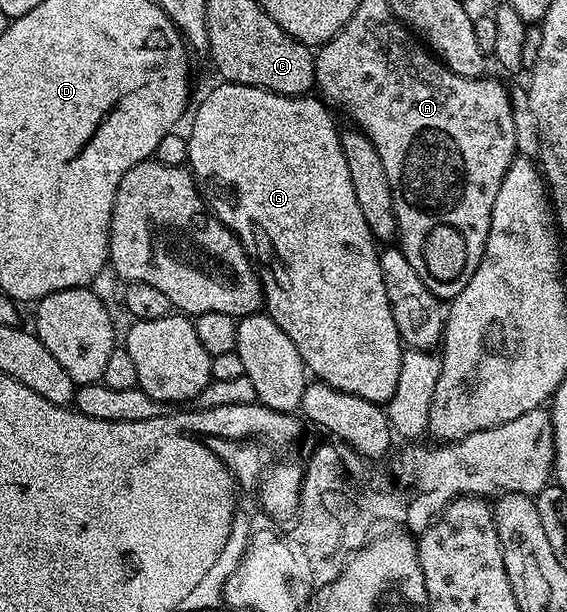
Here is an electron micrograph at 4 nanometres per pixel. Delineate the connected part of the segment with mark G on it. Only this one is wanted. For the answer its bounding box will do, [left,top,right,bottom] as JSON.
[187,82,405,405]

